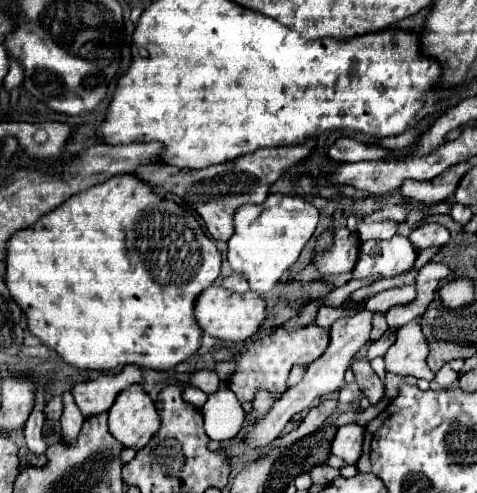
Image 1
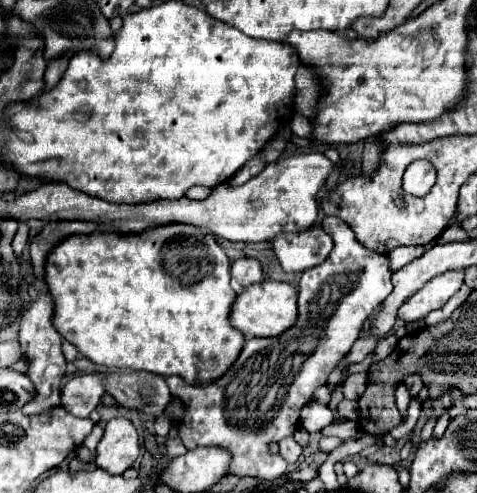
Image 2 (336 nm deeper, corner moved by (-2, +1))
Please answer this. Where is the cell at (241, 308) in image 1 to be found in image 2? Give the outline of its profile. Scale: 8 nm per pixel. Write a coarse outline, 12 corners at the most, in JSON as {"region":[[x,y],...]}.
{"region":[[263,280],[235,296],[229,324],[279,336],[297,318],[297,288]]}

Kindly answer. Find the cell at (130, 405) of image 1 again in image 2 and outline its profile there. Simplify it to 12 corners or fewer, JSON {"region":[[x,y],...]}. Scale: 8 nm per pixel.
{"region":[[111,418],[97,466],[123,474],[139,458],[131,420]]}

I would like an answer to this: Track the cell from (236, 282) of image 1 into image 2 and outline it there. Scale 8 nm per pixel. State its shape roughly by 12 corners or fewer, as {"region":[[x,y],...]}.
{"region":[[239,258],[231,276],[243,286],[263,280],[263,268],[255,258]]}

